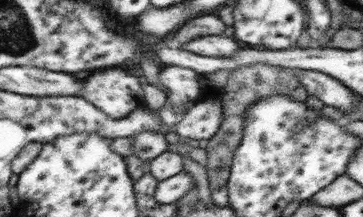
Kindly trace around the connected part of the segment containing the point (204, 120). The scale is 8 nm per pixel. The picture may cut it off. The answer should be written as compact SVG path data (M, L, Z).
M216 99L200 101L199 106L188 111L172 130L184 137L209 141L222 125L223 105Z

